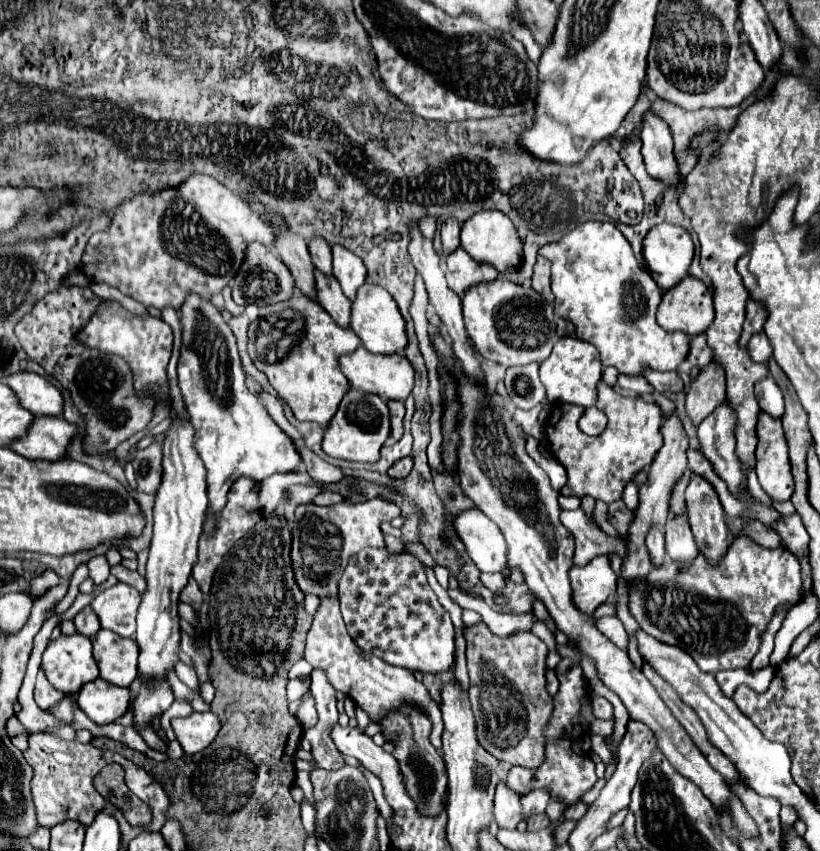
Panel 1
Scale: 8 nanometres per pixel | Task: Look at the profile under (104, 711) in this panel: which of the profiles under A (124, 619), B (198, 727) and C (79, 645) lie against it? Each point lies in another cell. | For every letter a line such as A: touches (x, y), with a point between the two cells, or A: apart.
A: apart
B: apart
C: touches (87, 682)

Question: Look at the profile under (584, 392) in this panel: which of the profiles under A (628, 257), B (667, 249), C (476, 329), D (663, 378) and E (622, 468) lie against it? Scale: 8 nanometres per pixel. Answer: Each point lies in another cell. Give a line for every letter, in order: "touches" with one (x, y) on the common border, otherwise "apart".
A: touches (593, 345)
B: apart
C: touches (551, 351)
D: apart
E: touches (570, 403)

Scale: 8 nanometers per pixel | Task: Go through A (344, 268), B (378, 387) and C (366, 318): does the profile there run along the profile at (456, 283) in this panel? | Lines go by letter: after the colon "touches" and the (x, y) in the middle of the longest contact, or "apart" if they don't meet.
A: apart
B: apart
C: apart

